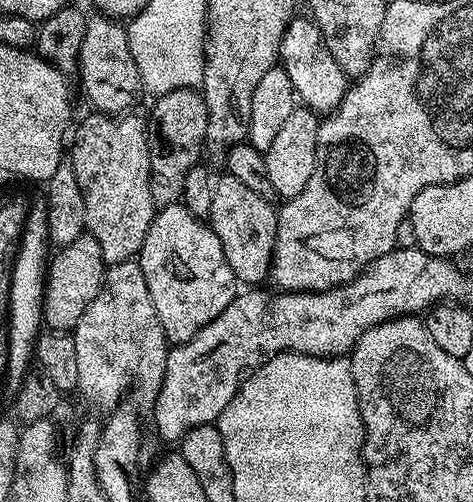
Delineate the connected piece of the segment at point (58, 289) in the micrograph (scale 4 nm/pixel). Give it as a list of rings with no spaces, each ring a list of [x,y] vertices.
[[[82,234],[70,245],[59,248],[47,265],[44,285],[43,326],[49,331],[71,332],[82,321],[82,313],[90,309],[90,301],[98,297],[104,283],[106,264],[98,241],[90,234]]]

